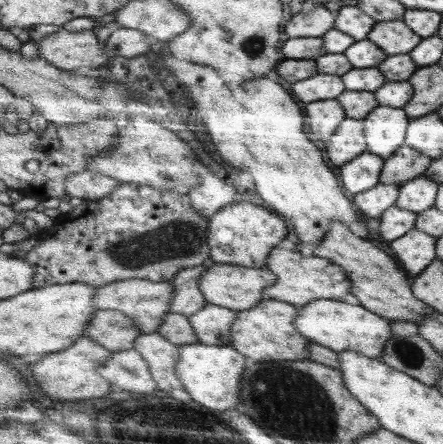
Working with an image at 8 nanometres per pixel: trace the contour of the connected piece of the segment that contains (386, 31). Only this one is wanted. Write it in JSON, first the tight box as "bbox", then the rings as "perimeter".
{"bbox":[368,19,423,56],"perimeter":[[[402,19],[377,21],[368,38],[388,56],[409,54],[423,39]]]}

